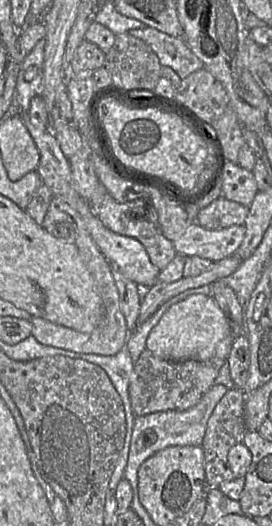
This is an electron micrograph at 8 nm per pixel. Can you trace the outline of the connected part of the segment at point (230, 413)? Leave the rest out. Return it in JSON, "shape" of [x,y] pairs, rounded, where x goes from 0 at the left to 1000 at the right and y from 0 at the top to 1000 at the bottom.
{"shape":[[[857,738],[846,740],[798,766],[757,812],[757,821],[739,842],[750,857],[750,884],[757,928],[801,928],[813,918],[864,909],[838,880],[842,856],[893,838],[901,823],[912,819],[897,804],[897,770],[904,764],[897,743]]]}

